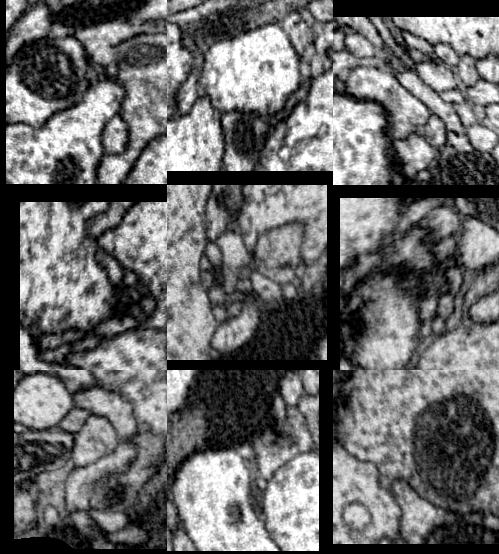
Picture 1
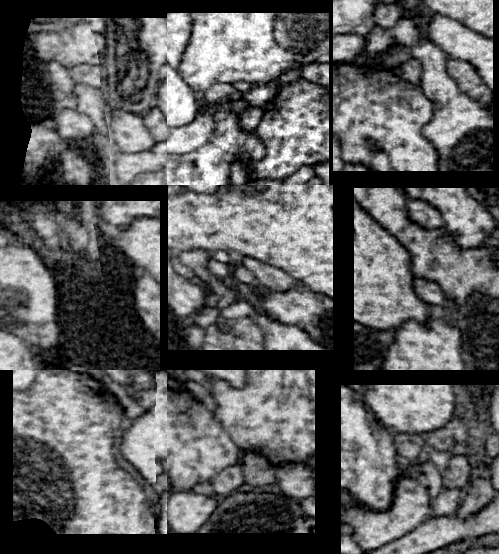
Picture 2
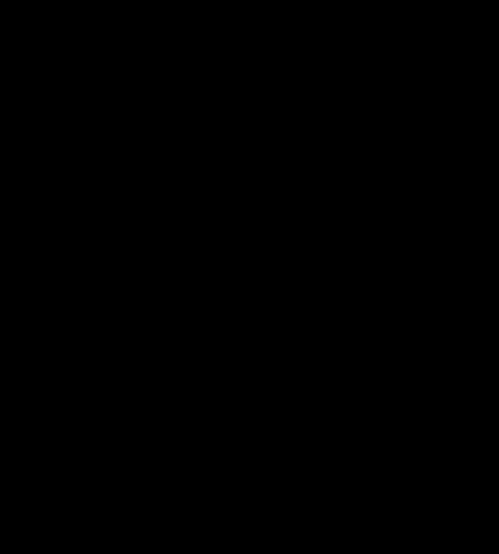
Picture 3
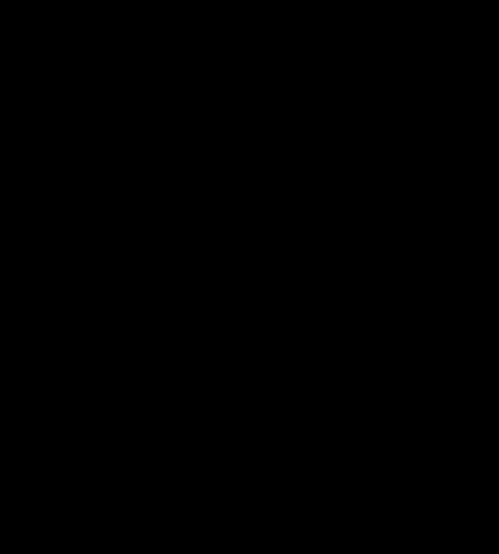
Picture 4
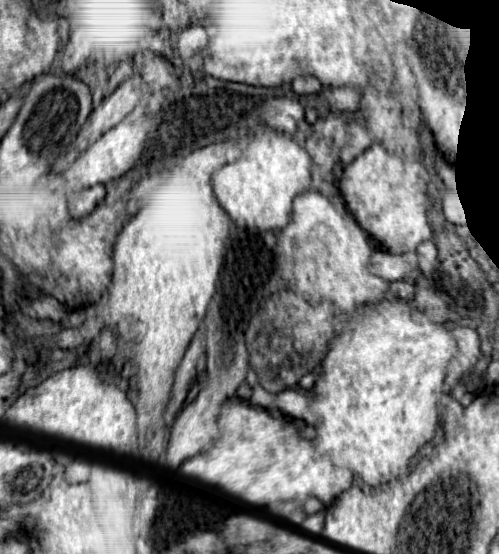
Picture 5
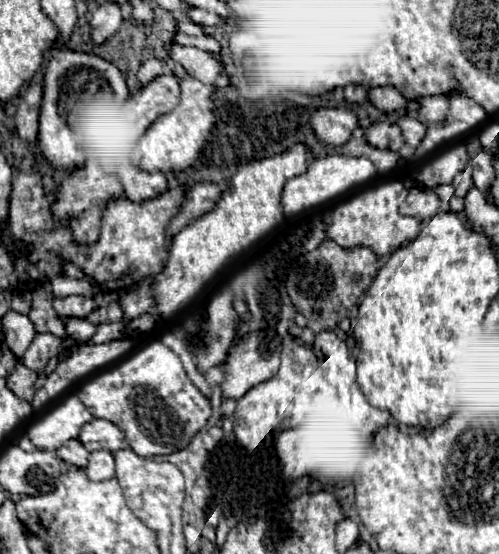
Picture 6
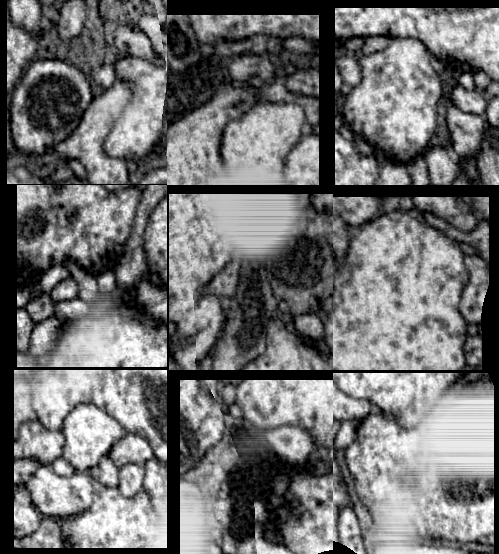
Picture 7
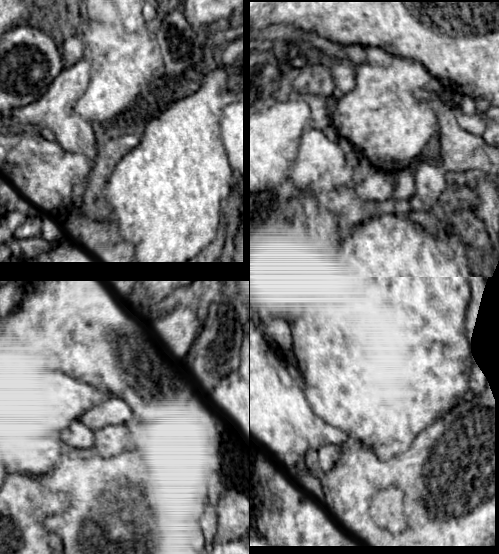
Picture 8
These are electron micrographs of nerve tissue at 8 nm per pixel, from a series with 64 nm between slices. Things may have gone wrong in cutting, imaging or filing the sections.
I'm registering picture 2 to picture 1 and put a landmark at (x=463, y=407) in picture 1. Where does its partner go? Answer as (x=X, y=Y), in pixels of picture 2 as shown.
(x=58, y=502)

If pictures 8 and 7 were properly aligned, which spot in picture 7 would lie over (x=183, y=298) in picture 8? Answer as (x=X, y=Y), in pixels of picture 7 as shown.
(x=205, y=295)

